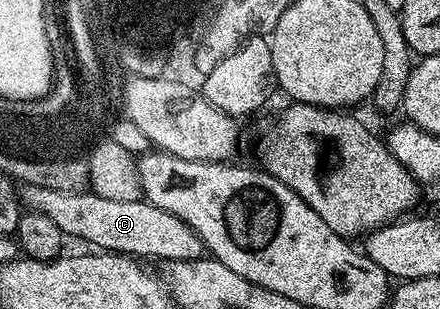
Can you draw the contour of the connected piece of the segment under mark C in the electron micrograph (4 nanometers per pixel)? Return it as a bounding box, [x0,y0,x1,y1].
[22,185,206,262]

